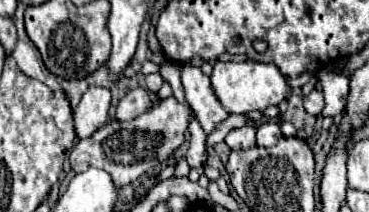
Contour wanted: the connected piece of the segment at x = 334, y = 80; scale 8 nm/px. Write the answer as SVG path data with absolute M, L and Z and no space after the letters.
M322 69L318 71L322 93L326 97L326 107L322 111L322 117L336 117L344 111L346 97L348 97L348 77L338 75L334 69Z

